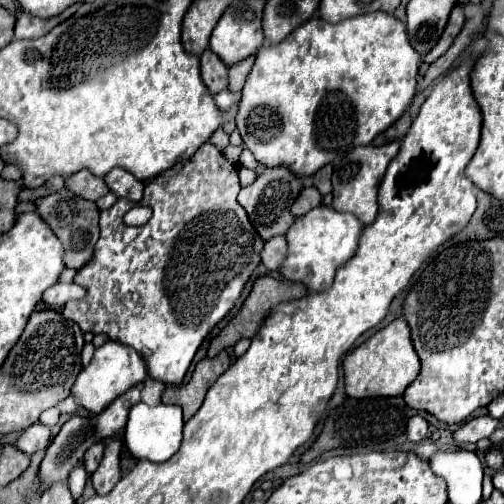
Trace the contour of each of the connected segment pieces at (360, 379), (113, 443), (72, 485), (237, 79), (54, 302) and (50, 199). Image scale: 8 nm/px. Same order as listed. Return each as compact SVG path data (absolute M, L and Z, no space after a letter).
M403 317L391 321L387 327L379 329L365 343L349 351L343 359L345 373L345 393L349 397L393 397L403 395L407 385L419 375L419 357L411 345L411 331Z
M111 437L105 441L105 455L97 471L91 475L91 483L97 495L107 495L117 481L121 479L121 469L119 469L119 453L121 453L121 439Z
M83 465L75 467L69 475L69 489L71 489L71 495L75 501L79 501L79 497L83 495L83 487L85 487L85 481L87 481L87 471Z
M249 57L249 59L245 59L245 61L241 61L241 63L233 65L233 67L229 67L229 87L227 87L229 91L241 93L241 89L245 85L245 79L247 79L251 67L253 67L253 61L255 61L255 57Z
M55 283L43 293L43 301L53 309L63 307L69 299L83 299L83 297L85 297L85 289L75 283Z
M61 189L53 195L37 199L35 207L37 207L37 213L41 215L41 219L51 227L51 231L63 243L65 267L81 269L93 257L93 247L99 239L99 209L97 209L97 205L93 201L73 195L69 189Z

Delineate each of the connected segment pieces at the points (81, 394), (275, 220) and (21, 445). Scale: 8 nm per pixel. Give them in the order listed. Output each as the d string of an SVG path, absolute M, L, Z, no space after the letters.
M107 341L103 347L95 349L91 363L87 367L83 367L83 371L77 375L77 379L71 387L71 395L77 405L85 407L91 413L101 413L113 399L123 395L133 385L143 383L145 379L147 379L147 367L145 367L143 357L137 351L133 351L133 347L125 347L121 343Z
M275 167L275 169L265 169L257 179L255 183L243 187L239 191L239 197L237 201L241 203L241 207L247 211L253 227L257 229L257 233L261 235L261 239L271 239L275 235L283 235L291 223L295 221L293 215L289 213L289 207L293 205L293 201L297 199L299 191L301 191L301 181L285 167Z
M35 423L31 427L27 427L19 439L15 441L17 449L27 453L27 455L33 455L35 451L41 451L41 449L47 449L51 443L51 431L49 427L41 425L41 423Z

